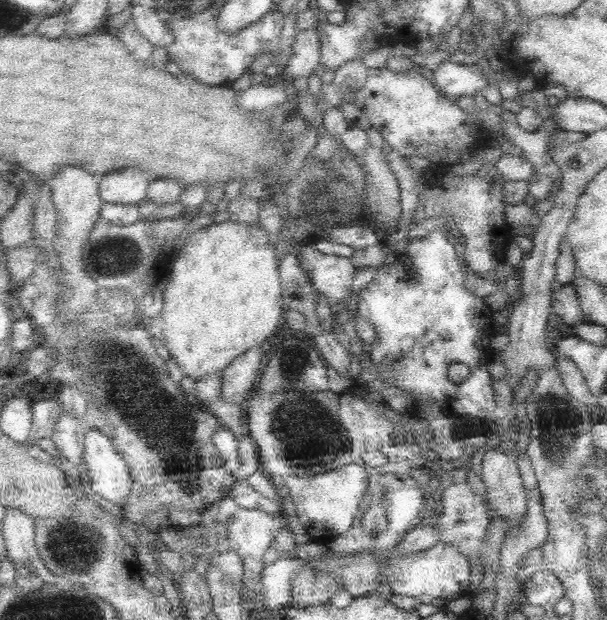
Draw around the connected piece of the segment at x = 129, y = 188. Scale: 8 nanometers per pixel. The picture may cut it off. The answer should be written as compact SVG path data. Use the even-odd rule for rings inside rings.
M123 169L117 173L102 175L99 180L99 195L103 203L137 206L146 199L149 174L137 169Z

